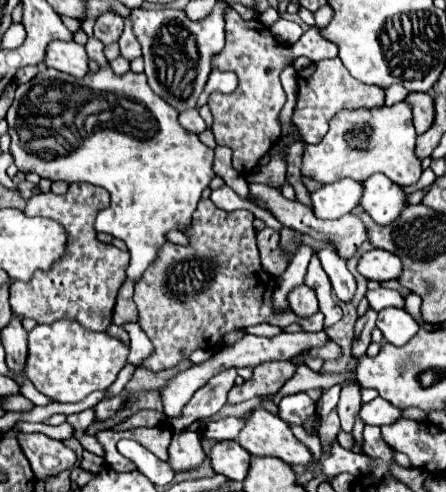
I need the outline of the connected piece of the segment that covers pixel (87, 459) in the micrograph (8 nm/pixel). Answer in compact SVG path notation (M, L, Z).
M84 450L82 453L82 462L80 462L80 468L86 470L86 472L92 472L92 474L98 474L102 468L104 468L104 460L88 450Z

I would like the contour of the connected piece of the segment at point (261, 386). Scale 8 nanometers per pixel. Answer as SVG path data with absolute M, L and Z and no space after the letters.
M290 360L258 364L258 368L254 368L254 374L250 380L246 380L244 384L234 386L230 390L228 404L238 404L238 402L250 400L254 396L272 396L284 386L286 380L292 378L294 372L296 372L296 366Z

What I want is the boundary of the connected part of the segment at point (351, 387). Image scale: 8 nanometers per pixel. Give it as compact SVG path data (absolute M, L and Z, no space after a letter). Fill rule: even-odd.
M344 384L342 394L340 394L340 402L338 402L338 408L336 408L344 432L352 432L354 416L358 414L360 406L362 406L360 386L358 384Z

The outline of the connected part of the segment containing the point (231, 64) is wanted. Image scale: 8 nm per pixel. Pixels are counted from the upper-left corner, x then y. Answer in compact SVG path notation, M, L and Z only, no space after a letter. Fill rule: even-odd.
M229 9L224 19L226 43L224 50L214 58L214 68L236 72L238 88L232 94L212 94L208 98L208 108L214 116L212 132L216 144L228 146L232 150L234 170L246 174L280 140L282 132L278 114L286 102L286 94L280 84L280 72L290 64L292 58L298 56L306 56L312 62L318 62L322 58L336 58L338 46L324 40L316 28L304 32L304 36L296 44L286 46L276 42L272 32L256 18L244 20L234 9Z

